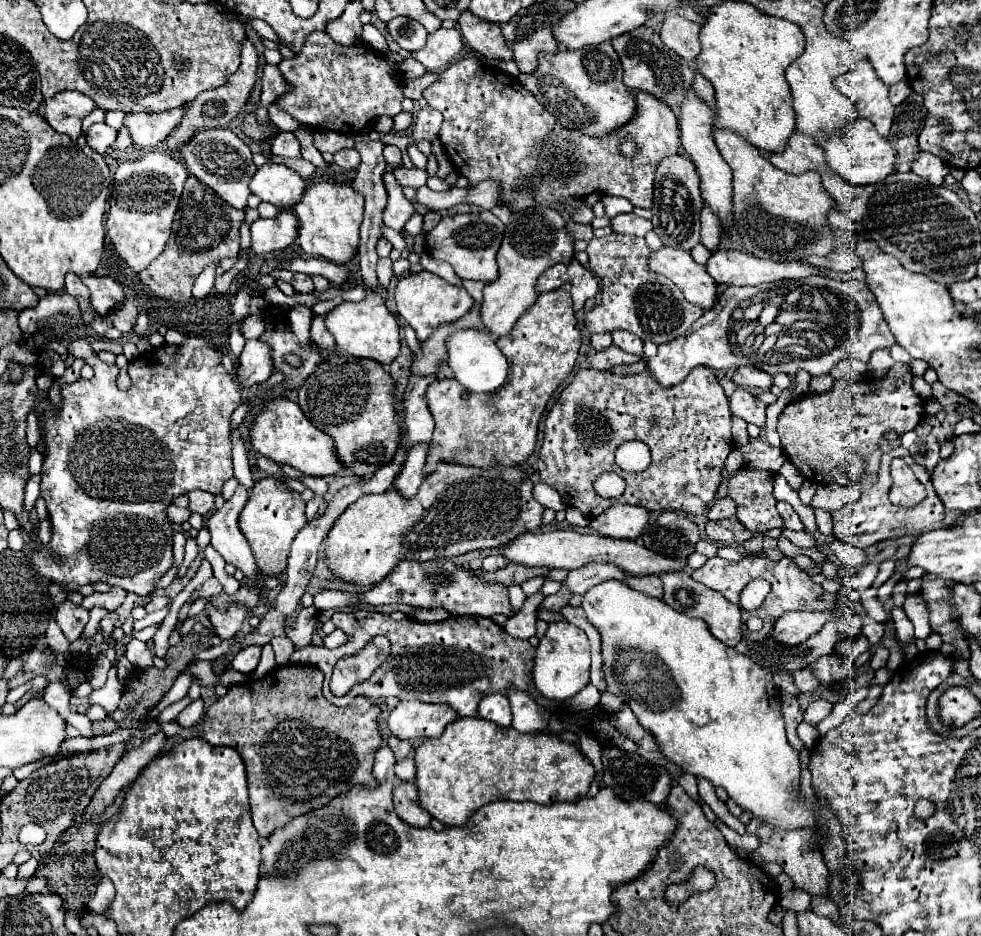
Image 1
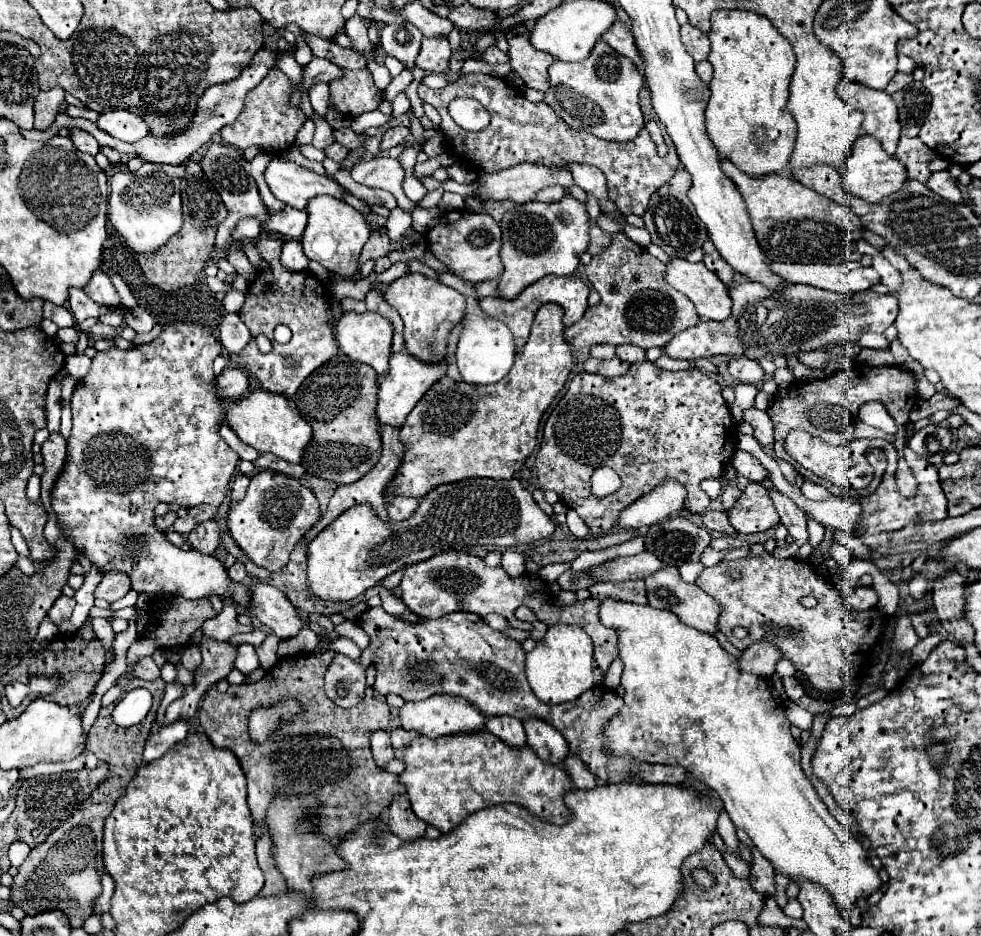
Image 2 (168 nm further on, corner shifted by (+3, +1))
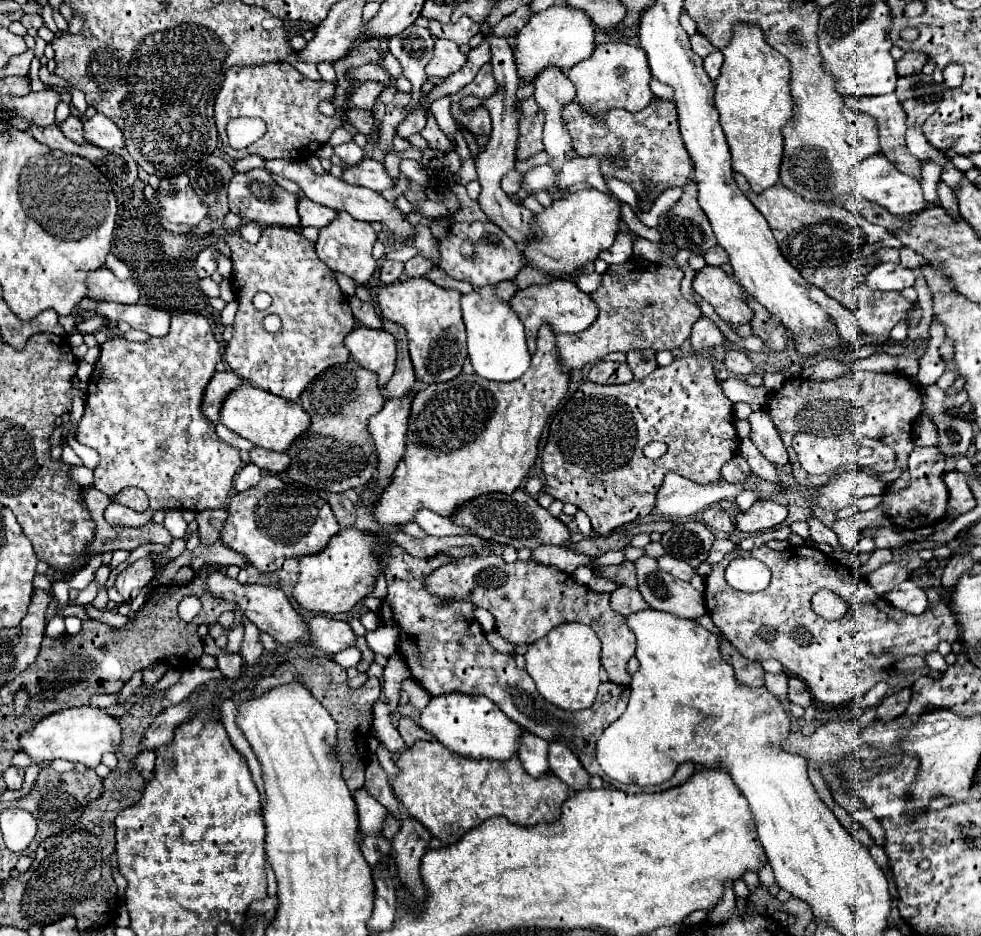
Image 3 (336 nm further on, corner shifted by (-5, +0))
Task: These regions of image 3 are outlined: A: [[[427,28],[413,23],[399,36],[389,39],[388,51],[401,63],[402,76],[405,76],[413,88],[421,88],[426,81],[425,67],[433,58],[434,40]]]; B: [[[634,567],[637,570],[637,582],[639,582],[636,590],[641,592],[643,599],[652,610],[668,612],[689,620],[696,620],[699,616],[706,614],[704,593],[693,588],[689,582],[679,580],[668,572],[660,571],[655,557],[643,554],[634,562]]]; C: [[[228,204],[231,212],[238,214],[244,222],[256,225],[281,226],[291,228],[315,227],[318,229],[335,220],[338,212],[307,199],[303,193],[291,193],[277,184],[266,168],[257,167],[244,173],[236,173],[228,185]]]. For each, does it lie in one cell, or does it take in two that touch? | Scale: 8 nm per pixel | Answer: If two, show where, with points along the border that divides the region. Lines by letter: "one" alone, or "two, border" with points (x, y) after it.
A: one
B: one
C: two, border (303, 195), (297, 203), (300, 227)

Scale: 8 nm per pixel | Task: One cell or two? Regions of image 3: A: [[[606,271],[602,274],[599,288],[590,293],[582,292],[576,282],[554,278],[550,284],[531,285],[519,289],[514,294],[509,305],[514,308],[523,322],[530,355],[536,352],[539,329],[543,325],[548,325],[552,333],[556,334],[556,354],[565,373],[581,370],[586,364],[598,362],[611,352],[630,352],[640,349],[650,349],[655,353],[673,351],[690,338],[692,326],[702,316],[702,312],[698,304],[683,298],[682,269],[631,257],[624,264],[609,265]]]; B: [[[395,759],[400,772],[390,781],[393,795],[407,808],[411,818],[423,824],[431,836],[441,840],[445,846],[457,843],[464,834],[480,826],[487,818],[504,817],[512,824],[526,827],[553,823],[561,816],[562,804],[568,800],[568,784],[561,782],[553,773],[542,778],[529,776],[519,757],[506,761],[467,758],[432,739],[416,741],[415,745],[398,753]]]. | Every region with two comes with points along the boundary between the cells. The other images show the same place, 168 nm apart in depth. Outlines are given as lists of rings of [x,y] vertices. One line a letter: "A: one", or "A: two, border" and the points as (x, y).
A: two, border (589, 293), (598, 310), (596, 318), (581, 331), (561, 332), (556, 335)
B: one

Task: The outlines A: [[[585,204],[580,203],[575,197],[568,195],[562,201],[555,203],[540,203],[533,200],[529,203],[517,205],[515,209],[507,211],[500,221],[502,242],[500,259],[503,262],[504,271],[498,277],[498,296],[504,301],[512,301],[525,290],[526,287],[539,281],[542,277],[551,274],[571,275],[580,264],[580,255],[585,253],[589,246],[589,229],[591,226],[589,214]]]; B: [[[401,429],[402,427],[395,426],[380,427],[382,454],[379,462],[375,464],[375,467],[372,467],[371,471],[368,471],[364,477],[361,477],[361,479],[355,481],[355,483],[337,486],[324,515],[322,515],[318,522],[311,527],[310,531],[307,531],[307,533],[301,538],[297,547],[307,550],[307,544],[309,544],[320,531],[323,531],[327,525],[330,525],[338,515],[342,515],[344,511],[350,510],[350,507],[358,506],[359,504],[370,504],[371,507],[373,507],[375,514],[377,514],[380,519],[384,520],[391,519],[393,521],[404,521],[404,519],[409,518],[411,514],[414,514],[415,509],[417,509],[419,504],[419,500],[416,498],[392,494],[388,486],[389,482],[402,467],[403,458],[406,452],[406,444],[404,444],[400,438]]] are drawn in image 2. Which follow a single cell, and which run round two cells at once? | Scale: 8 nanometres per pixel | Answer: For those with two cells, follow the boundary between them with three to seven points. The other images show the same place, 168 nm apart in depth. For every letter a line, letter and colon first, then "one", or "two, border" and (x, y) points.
A: one
B: two, border (387, 486), (383, 489), (382, 497), (384, 509), (390, 518)

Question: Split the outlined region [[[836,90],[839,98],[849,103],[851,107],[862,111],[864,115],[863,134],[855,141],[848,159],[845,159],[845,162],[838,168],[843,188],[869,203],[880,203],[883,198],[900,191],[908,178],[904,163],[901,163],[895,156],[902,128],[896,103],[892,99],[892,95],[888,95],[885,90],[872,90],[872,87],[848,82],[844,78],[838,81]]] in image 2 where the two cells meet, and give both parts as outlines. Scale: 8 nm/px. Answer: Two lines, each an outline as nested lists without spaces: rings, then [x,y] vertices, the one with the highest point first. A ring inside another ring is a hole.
[[[844,78],[838,81],[836,90],[839,98],[862,111],[862,132],[879,139],[884,151],[895,156],[902,126],[892,95],[885,90],[872,90],[872,87],[861,83],[848,82]]]
[[[864,133],[855,141],[848,159],[845,159],[838,170],[844,190],[869,203],[880,203],[883,198],[900,191],[908,178],[904,163],[896,156],[888,155],[879,139]]]

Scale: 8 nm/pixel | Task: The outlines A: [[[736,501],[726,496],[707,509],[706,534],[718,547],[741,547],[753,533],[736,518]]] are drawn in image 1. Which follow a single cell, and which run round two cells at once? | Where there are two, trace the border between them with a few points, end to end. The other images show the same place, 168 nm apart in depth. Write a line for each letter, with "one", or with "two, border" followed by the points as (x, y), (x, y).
A: two, border (735, 515), (721, 518), (708, 520)

